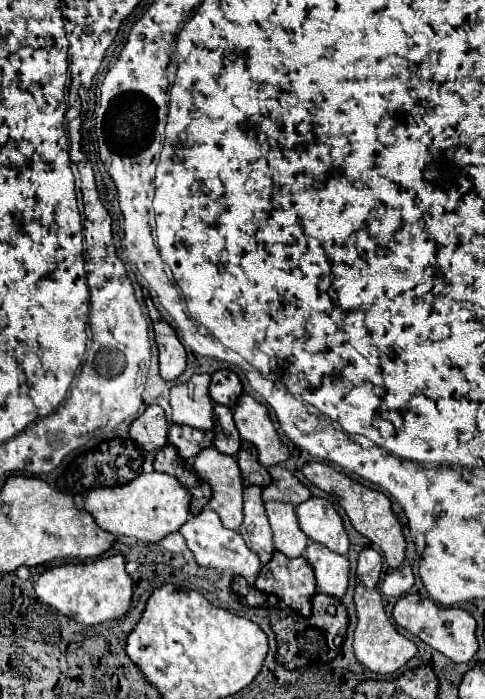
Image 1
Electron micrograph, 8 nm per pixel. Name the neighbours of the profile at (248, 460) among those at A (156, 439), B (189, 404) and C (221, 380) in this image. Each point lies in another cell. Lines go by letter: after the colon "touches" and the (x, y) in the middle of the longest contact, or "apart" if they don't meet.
A: apart
B: apart
C: apart

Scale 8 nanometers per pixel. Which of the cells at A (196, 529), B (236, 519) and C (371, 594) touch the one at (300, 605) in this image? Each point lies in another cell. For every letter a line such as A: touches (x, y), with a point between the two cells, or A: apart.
A: touches (258, 574)
B: apart
C: apart

